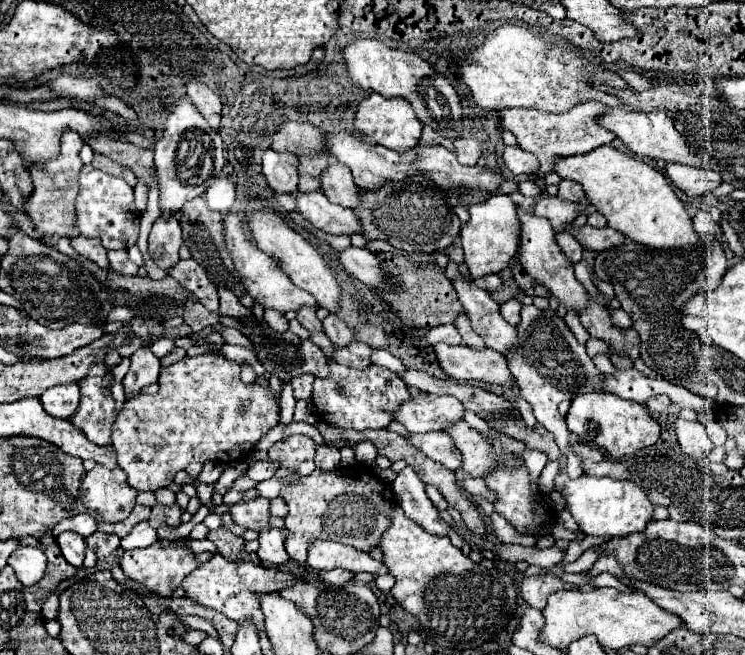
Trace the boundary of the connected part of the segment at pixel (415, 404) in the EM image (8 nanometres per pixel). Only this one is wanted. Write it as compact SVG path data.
M421 392L419 396L403 402L395 414L395 420L401 422L409 432L433 432L447 430L453 422L463 420L465 406L453 396L435 396Z

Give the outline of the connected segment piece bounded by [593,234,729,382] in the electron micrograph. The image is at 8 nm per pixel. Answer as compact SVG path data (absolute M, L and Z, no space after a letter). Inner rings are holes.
M701 236L703 244L677 250L655 250L633 240L617 248L603 250L595 256L595 274L615 288L621 308L631 316L633 328L641 336L643 362L669 382L699 380L697 366L705 360L699 338L681 326L681 308L697 290L719 286L723 272L729 268L725 250L715 236Z

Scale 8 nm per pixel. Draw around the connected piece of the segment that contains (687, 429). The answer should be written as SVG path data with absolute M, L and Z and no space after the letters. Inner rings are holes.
M677 420L675 422L675 434L677 434L677 440L681 444L681 450L687 456L705 458L713 450L713 442L709 440L707 430L699 420L697 422Z

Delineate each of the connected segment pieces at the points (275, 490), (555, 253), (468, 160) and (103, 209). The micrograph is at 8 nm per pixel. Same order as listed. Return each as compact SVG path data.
M291 472L291 474L287 474L287 476L275 474L273 478L269 478L269 480L265 480L265 482L259 482L259 484L257 484L257 490L259 490L259 494L261 494L261 496L265 496L265 498L273 500L273 498L277 498L277 496L279 496L279 488L281 488L283 480L293 478L293 476L295 476L295 472Z
M519 208L519 220L521 220L521 248L519 248L519 260L525 272L533 278L533 284L545 286L567 310L581 312L589 304L589 294L585 286L575 278L573 264L563 256L561 248L555 242L555 232L549 226L549 220L539 218L531 214L529 210Z
M457 138L455 140L455 156L461 164L465 166L473 166L477 164L479 156L481 156L481 146L477 140L467 140L467 138Z
M91 164L81 168L79 176L79 196L77 196L77 228L81 236L87 238L101 238L107 250L131 248L137 242L137 226L139 226L139 212L133 204L133 190L127 186L123 178L109 176L101 170L95 170Z

